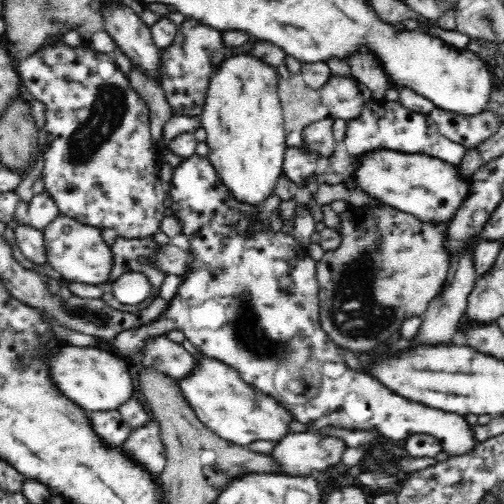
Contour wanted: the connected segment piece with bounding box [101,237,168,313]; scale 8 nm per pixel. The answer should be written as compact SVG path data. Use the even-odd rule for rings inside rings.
M118 237L110 248L112 251L112 270L108 274L108 280L102 282L102 286L106 286L108 290L104 292L101 299L114 310L133 313L141 311L155 298L160 297L161 286L168 276L155 264L155 254L161 249L161 246L153 237L141 239ZM128 271L145 274L151 284L150 296L138 304L122 304L110 290L110 284Z

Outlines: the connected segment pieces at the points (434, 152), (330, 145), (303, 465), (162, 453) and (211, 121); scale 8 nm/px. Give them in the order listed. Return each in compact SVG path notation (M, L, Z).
M366 101L358 118L351 122L346 120L343 141L351 157L380 149L394 149L403 153L425 154L456 166L460 165L468 150L463 144L452 142L449 138L440 134L430 115L409 111L398 101L384 101L383 104Z
M332 116L324 117L303 128L307 148L317 158L325 158L327 160L336 150L336 139L334 139L332 134L333 120Z
M312 431L290 432L280 440L271 456L288 475L309 477L317 471L339 465L347 448L343 440L334 436L320 436Z
M156 419L148 420L136 429L131 428L129 438L124 442L122 450L131 462L135 462L151 475L154 483L160 483L159 479L166 468L168 458L160 424Z
M248 52L224 59L211 78L200 115L202 127L207 132L207 159L216 169L221 184L236 202L258 207L272 196L283 173L287 149L274 69Z

